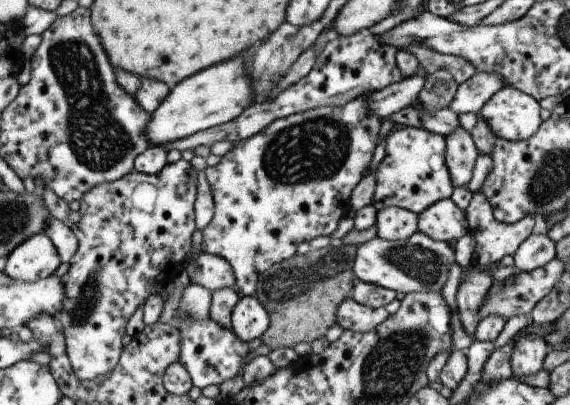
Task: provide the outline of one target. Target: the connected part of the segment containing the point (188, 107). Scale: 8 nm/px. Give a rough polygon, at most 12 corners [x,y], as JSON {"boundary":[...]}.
{"boundary":[[235,56],[177,82],[145,138],[169,142],[225,124],[252,104]]}

